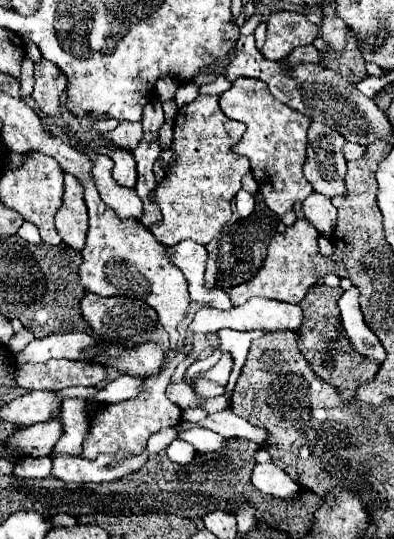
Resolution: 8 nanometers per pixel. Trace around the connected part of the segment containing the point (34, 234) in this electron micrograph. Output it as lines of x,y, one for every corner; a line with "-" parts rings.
23,223
23,227
19,229
19,233
17,233
19,237
23,237
23,239
27,239
27,241
31,241
31,243
41,243
41,235
39,235
39,229
33,225
33,223

